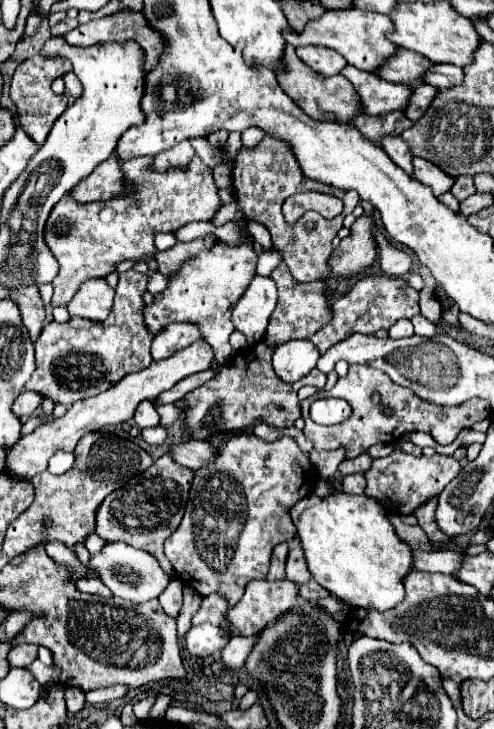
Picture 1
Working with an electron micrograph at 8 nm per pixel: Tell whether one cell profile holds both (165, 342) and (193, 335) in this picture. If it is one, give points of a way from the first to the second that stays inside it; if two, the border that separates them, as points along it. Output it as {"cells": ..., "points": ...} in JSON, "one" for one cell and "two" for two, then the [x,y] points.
{"cells":"one","points":[[178,328]]}

